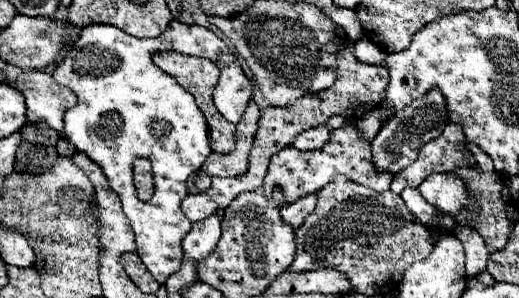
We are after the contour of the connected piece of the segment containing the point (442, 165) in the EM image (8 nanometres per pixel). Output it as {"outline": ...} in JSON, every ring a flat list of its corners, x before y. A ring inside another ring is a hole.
{"outline":[[448,124,438,138,420,148,418,160,412,166,394,176,390,190,400,194,406,186,420,186,434,172,454,172,458,168,474,166,474,162,474,154,466,148,462,128]]}

